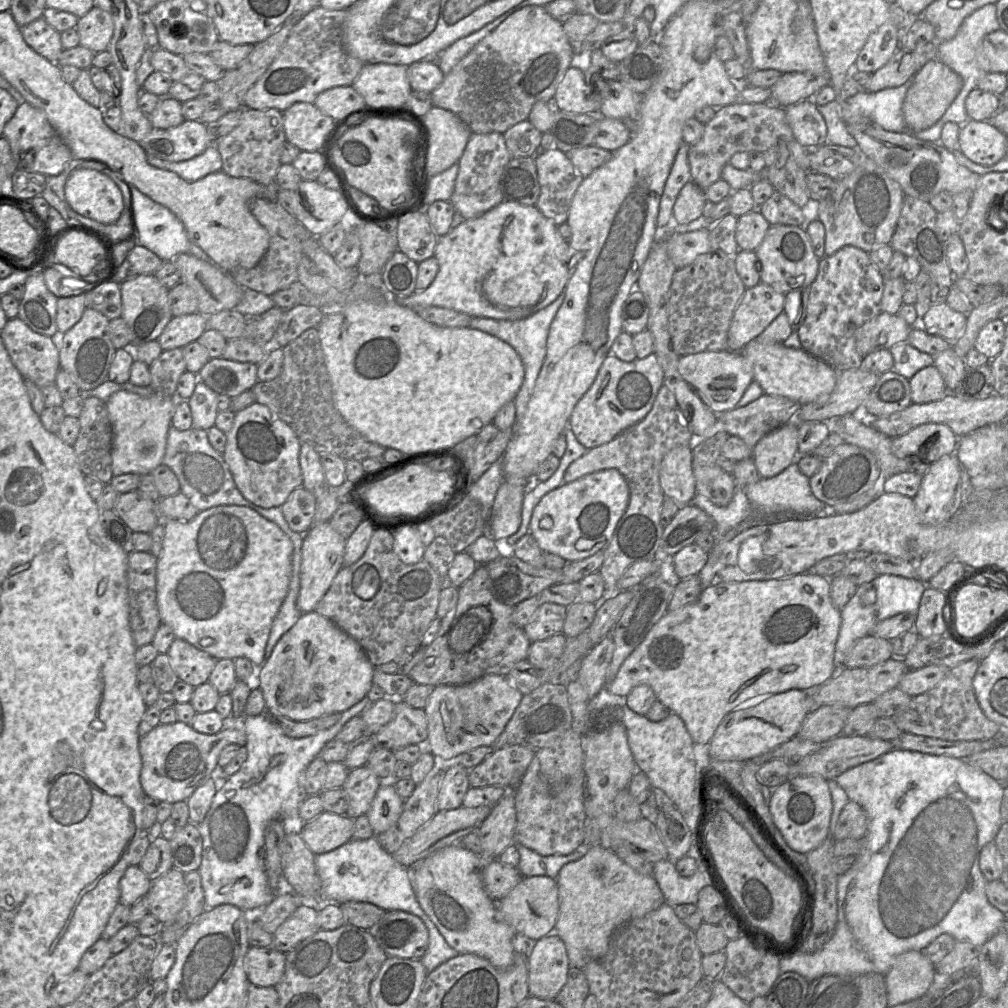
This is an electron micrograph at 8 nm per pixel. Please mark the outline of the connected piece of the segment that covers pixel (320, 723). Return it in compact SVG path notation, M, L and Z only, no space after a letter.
M268 711L260 715L265 715L266 719L272 725L279 728L286 736L290 738L303 738L332 727L339 720L341 713L333 713L309 721L293 721Z

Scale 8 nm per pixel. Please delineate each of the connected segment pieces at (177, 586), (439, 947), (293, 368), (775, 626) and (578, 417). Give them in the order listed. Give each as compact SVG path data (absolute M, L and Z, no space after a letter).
M218 505L199 511L191 520L169 520L165 524L165 534L161 555L156 567L156 601L161 623L170 626L175 637L187 641L214 659L236 659L245 657L256 667L264 663L265 647L272 623L288 593L292 573L293 543L274 522L267 520L255 510L239 505Z
M375 836L365 840L351 839L330 852L315 855L315 866L321 881L320 901L323 903L367 902L384 911L405 911L419 917L429 932L428 948L420 959L428 973L459 955L421 908L411 884L409 869L386 852Z
M317 328L306 330L298 338L284 346L283 355L280 375L268 382L258 381L251 389L255 396L255 402L267 406L274 415L293 429L301 442L309 443L320 454L333 454L343 460L357 460L359 462L366 458L382 459L386 448L363 437L344 420L335 407L331 380L326 369Z
M810 571L780 579L716 580L702 590L695 602L666 612L606 688L613 695L626 697L634 687L649 685L657 700L683 720L693 742L708 744L725 716L749 704L751 698L791 689L811 692L834 676L841 611L834 606L830 589L830 579Z
M610 353L601 364L594 382L574 407L568 426L586 449L605 444L645 418L663 384L662 368L652 353L631 362L622 361Z

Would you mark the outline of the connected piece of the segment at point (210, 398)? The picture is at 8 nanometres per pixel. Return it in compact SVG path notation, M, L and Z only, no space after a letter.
M198 381L193 394L187 400L193 420L193 428L208 430L215 426L218 414L218 395L204 382Z

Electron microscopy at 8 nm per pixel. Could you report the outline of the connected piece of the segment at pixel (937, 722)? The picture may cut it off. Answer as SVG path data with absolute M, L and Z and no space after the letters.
M976 659L962 662L934 688L913 697L907 709L892 716L902 733L952 741L988 740L1000 733L1003 728L986 717L974 693L973 679L979 665Z

